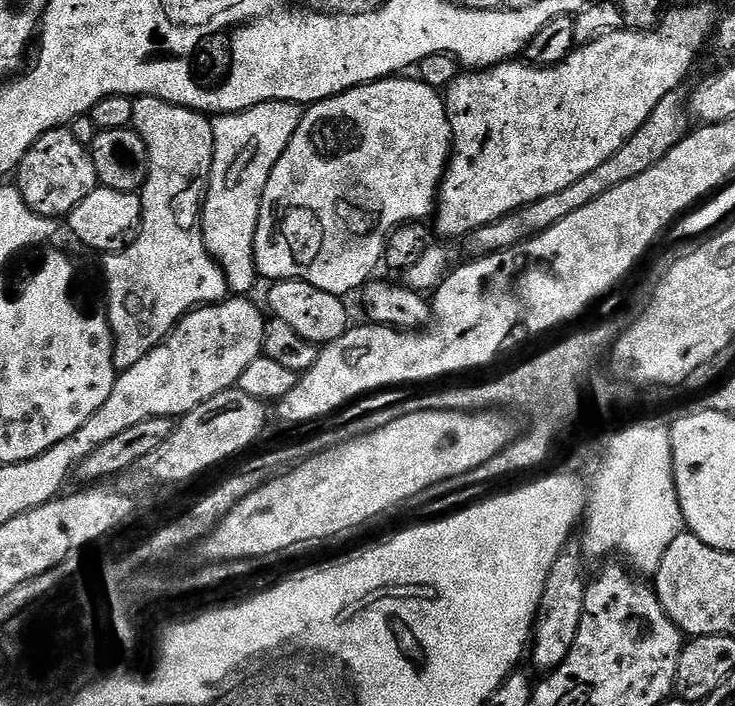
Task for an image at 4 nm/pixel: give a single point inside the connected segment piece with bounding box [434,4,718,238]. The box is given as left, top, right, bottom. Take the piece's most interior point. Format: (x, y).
(519, 132)

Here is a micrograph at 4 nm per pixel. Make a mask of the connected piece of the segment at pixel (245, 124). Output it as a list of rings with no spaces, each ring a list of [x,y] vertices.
[[[275,100],[247,108],[245,112],[220,114],[212,120],[214,130],[214,158],[212,173],[208,179],[208,195],[204,198],[202,209],[202,227],[206,250],[216,259],[216,264],[224,272],[229,293],[247,297],[248,292],[258,281],[256,259],[254,258],[254,234],[258,230],[258,214],[266,182],[286,146],[294,138],[300,125],[301,105],[291,104],[285,100]]]

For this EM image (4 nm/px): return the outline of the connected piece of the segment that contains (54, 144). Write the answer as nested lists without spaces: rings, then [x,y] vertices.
[[[79,116],[69,126],[42,134],[30,146],[14,173],[14,184],[34,214],[59,221],[68,217],[74,206],[98,187],[92,153],[86,147],[92,144],[97,131],[91,117]]]

